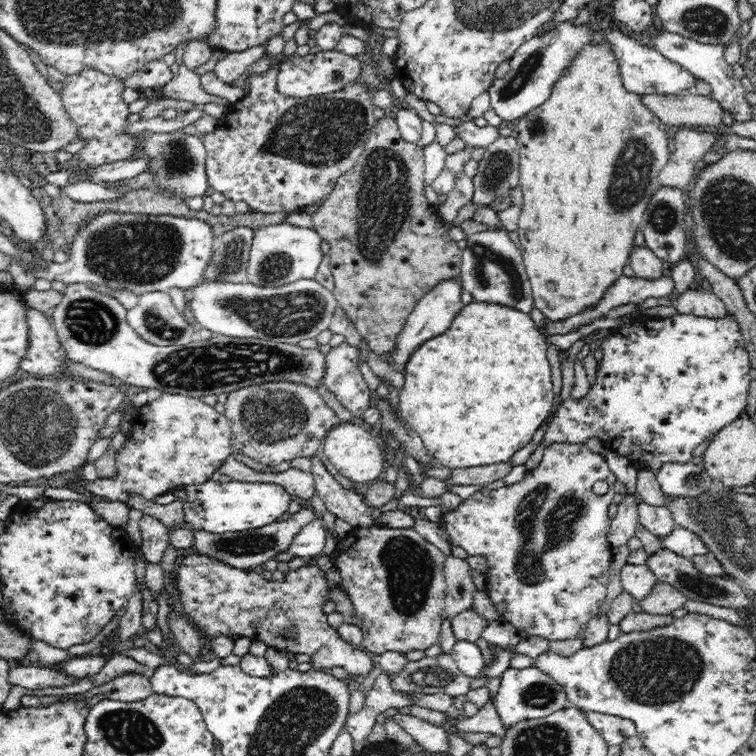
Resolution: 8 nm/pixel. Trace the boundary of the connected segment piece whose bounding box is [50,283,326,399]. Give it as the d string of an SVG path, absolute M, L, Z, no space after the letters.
M86 283L68 284L62 296L62 302L54 307L51 323L55 328L63 351L72 362L86 365L94 370L106 372L112 377L124 381L126 385L156 388L165 394L180 394L202 399L207 395L230 394L242 388L266 384L268 382L290 382L318 388L324 382L326 373L325 354L317 349L300 347L282 340L268 338L234 338L215 334L208 340L192 340L182 345L155 345L146 342L130 328L127 310L112 296L104 296Z

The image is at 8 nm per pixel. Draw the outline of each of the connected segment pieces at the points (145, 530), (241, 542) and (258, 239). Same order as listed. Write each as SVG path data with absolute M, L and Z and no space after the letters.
M147 513L140 520L139 528L142 536L140 547L145 556L146 563L160 564L166 546L168 546L168 529Z
M302 508L292 518L284 520L284 522L274 522L261 526L260 528L246 529L240 532L222 532L219 535L213 532L206 532L205 530L192 530L194 533L194 546L192 548L198 554L210 556L234 568L248 571L250 568L253 569L258 565L264 565L264 562L270 560L276 554L286 552L286 548L292 544L292 540L294 540L298 532L316 518L313 513Z
M273 224L262 226L254 231L254 238L250 248L247 275L252 284L270 288L282 287L285 284L296 282L297 280L312 280L318 272L318 266L322 262L322 237L314 228L300 228L293 224Z

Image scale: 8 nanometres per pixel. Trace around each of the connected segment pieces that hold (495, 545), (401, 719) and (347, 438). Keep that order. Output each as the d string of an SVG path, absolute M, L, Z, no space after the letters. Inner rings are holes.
M550 444L539 465L522 481L506 484L498 490L477 491L441 518L440 524L446 529L451 544L464 548L469 556L486 558L487 595L501 620L515 626L521 638L574 639L590 618L598 616L610 582L613 548L606 536L610 530L608 510L614 498L616 480L605 456L594 452L589 444ZM598 480L604 480L609 486L603 495L592 491Z
M398 713L392 718L426 751L431 753L448 753L448 735L443 726L438 727L416 716Z
M342 422L332 428L323 439L322 452L339 470L339 474L360 485L369 485L384 475L384 445L381 436L363 425Z

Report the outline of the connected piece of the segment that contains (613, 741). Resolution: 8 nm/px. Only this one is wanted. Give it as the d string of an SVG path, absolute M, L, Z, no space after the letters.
M584 711L583 713L609 746L619 746L626 738L637 736L635 724L630 719L592 711Z

